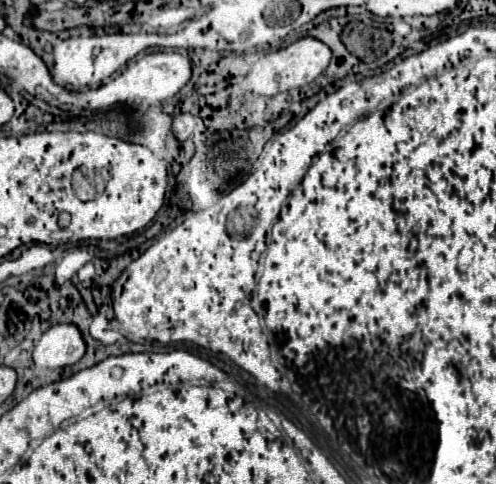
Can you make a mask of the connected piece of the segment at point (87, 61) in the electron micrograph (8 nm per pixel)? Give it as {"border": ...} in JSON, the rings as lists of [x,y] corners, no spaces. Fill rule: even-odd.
{"border":[[[110,34],[110,36],[76,36],[68,40],[60,40],[54,46],[54,72],[58,80],[72,86],[90,86],[110,78],[128,60],[142,52],[142,48],[154,46],[154,36],[144,34]]]}

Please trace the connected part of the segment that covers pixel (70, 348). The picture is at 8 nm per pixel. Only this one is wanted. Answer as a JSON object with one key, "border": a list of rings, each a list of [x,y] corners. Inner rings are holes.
{"border":[[[56,324],[44,332],[34,348],[38,368],[64,368],[76,364],[86,354],[86,342],[74,324]]]}

